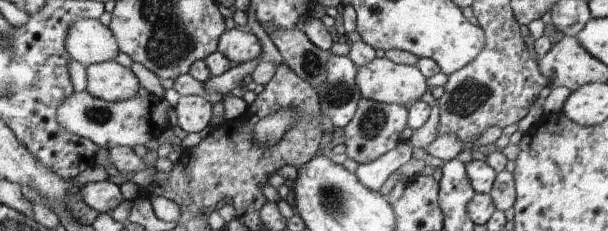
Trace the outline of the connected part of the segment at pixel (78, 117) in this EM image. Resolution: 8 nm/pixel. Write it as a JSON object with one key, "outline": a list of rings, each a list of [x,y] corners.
{"outline":[[[87,90],[73,92],[58,109],[58,120],[70,134],[91,139],[93,143],[107,150],[115,146],[145,145],[149,139],[156,136],[157,130],[151,120],[151,107],[156,100],[147,97],[130,97],[125,101],[108,102],[93,97]]]}

